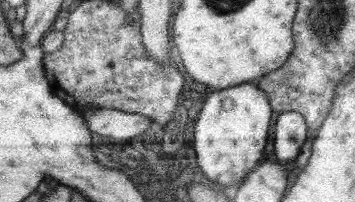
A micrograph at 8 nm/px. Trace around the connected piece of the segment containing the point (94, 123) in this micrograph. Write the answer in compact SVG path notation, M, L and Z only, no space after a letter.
M117 109L90 110L83 113L83 118L88 129L103 136L105 141L141 139L154 123L149 116Z

